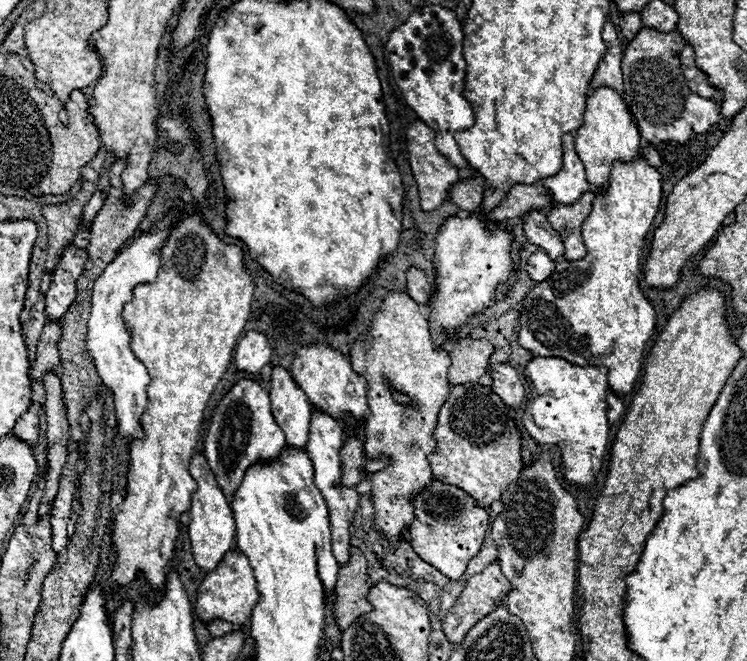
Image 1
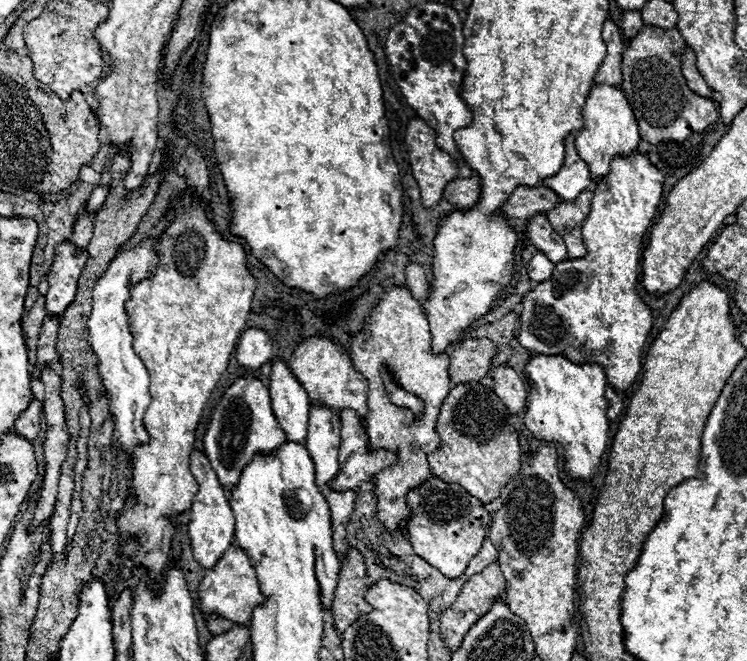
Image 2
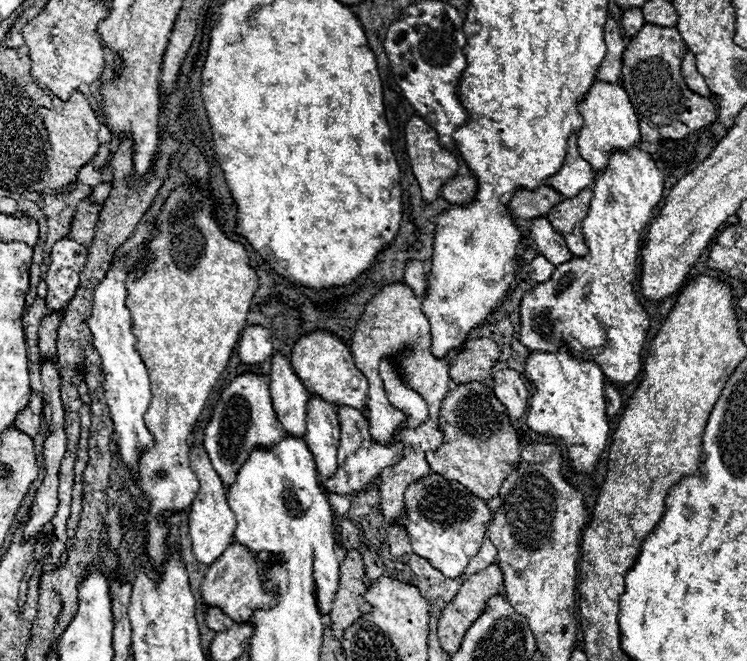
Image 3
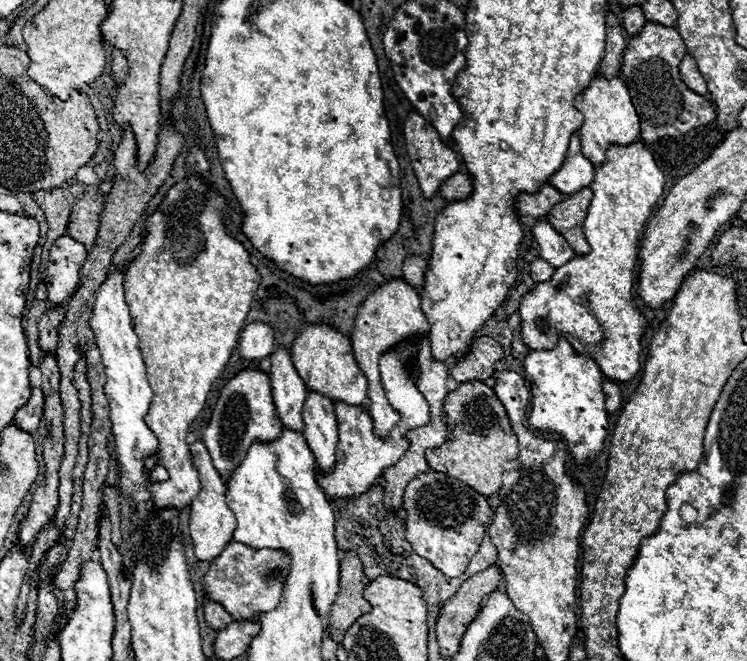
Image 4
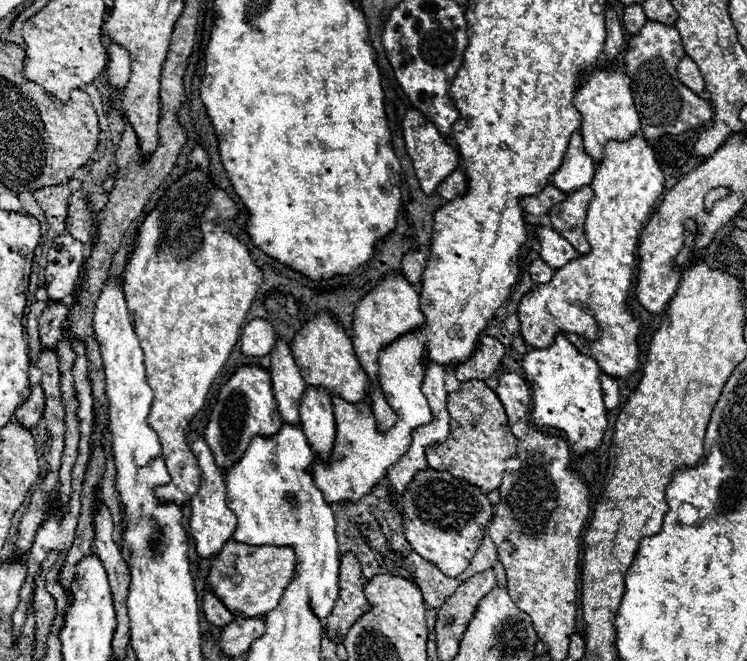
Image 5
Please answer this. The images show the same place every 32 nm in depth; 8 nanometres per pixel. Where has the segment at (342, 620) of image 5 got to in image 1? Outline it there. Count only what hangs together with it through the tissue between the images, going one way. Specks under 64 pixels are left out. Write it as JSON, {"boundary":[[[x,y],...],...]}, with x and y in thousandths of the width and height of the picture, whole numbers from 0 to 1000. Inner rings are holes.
{"boundary":[[[469,829],[469,850],[455,859],[450,905],[447,905],[447,935],[461,956],[479,932],[498,926],[498,914],[493,914],[490,899],[498,884],[490,868],[490,844],[479,829]]]}

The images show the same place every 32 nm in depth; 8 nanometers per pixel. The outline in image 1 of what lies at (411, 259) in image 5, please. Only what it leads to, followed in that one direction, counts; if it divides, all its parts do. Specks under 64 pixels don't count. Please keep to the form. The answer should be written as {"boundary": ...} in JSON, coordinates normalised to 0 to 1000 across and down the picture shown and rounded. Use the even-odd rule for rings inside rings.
{"boundary":[[[557,402],[546,405],[546,411],[544,411],[544,436],[546,436],[546,445],[557,457],[562,457],[565,463],[573,460],[576,445],[578,445],[578,430],[573,427],[570,415],[562,405],[557,405]]]}

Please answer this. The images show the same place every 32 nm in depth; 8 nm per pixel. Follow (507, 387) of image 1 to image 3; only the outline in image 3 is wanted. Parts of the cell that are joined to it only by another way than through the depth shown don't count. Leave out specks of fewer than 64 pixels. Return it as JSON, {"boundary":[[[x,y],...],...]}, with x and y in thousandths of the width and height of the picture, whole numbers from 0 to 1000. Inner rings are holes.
{"boundary":[[[675,557],[675,560],[661,560],[659,572],[661,572],[659,590],[669,602],[669,608],[677,614],[680,629],[688,638],[696,638],[704,626],[707,602],[710,602],[710,593],[704,590],[699,569],[683,557]]]}

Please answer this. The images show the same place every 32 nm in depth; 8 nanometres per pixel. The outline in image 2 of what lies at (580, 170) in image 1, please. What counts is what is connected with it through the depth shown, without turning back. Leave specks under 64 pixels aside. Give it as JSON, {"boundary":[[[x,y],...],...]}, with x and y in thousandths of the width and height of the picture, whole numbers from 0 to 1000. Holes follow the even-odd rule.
{"boundary":[[[758,206],[758,239],[747,263],[728,272],[728,281],[739,284],[752,306],[768,303],[776,290],[793,287],[793,269],[784,245],[771,230],[771,206]]]}

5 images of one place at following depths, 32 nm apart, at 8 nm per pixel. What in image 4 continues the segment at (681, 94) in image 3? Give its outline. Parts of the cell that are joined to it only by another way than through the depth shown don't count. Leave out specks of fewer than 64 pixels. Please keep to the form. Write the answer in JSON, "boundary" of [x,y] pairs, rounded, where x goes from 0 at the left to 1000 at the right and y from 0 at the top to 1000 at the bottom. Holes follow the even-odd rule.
{"boundary":[[[862,36],[862,42],[841,61],[833,88],[833,112],[841,121],[843,145],[849,163],[857,175],[859,209],[865,215],[876,215],[886,206],[913,206],[929,194],[945,191],[959,182],[956,160],[932,145],[918,127],[910,121],[908,97],[918,85],[918,70],[905,42],[889,42],[886,36]]]}

